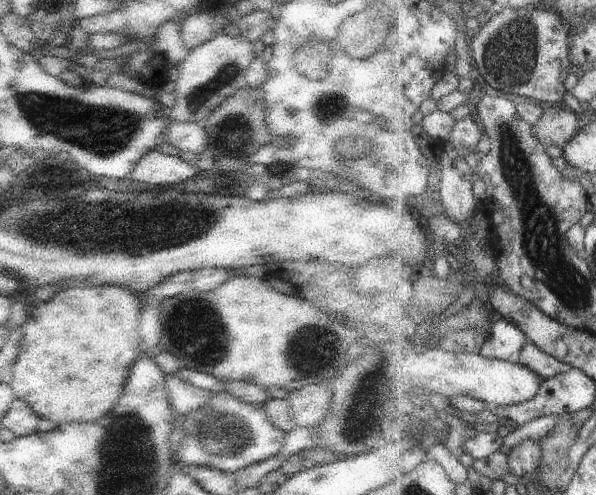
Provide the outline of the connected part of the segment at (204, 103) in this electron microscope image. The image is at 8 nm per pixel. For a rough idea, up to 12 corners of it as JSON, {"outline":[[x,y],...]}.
{"outline":[[220,32],[178,66],[174,119],[203,124],[246,85],[253,41]]}

